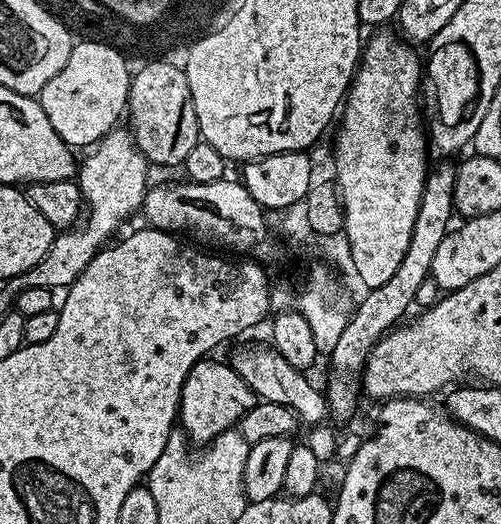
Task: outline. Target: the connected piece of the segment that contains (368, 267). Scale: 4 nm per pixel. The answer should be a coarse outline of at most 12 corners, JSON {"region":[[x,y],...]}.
{"region":[[369,34],[334,137],[367,290],[408,251],[428,138],[411,42]]}

